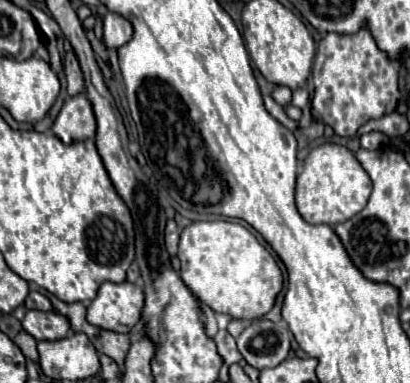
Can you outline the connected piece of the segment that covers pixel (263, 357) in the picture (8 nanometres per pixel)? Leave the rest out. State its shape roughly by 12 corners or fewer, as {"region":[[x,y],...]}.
{"region":[[256,319],[238,337],[252,367],[274,367],[288,357],[284,321]]}

